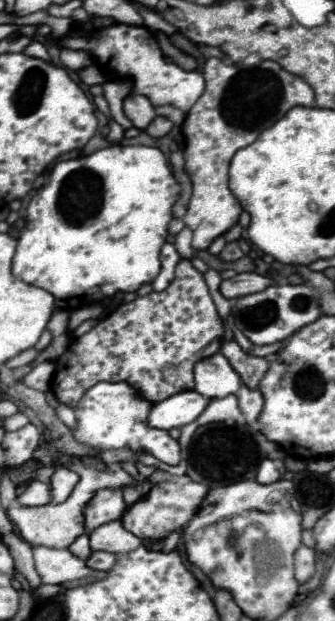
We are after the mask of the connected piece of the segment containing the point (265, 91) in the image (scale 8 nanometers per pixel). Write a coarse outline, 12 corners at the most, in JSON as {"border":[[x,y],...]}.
{"border":[[212,57],[182,125],[184,223],[208,249],[238,223],[234,153],[312,87],[276,61]]}

